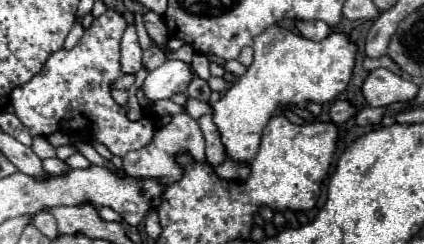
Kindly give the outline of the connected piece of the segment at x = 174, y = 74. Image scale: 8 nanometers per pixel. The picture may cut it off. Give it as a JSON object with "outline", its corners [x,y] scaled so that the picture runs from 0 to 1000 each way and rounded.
{"outline":[[[396,246],[344,311],[335,377],[354,418],[373,418],[387,402],[406,402],[420,377],[439,377],[448,328],[453,295],[443,262],[425,246]]]}

